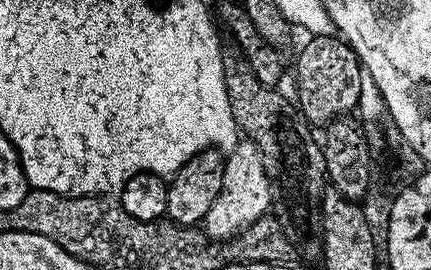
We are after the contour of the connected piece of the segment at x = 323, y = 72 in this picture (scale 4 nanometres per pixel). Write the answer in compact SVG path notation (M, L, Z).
M335 34L314 35L307 41L309 43L296 59L296 87L300 90L298 107L309 124L327 125L341 115L357 110L364 68L350 44Z

